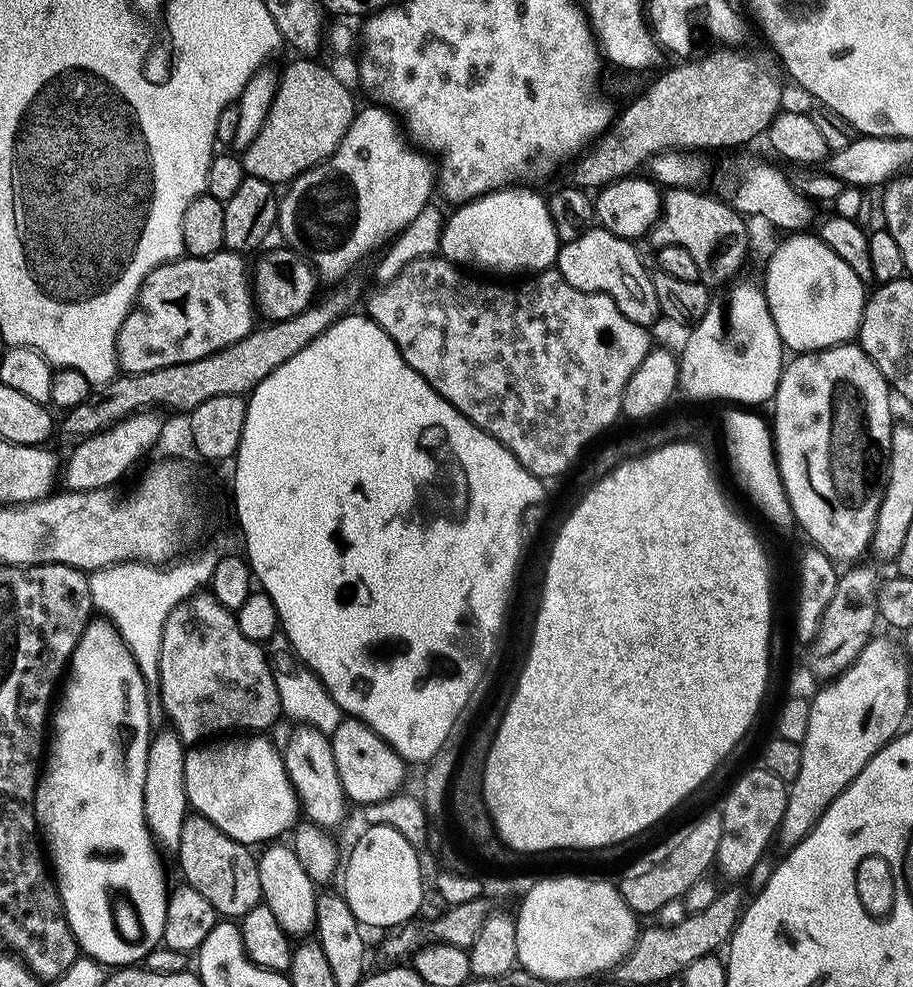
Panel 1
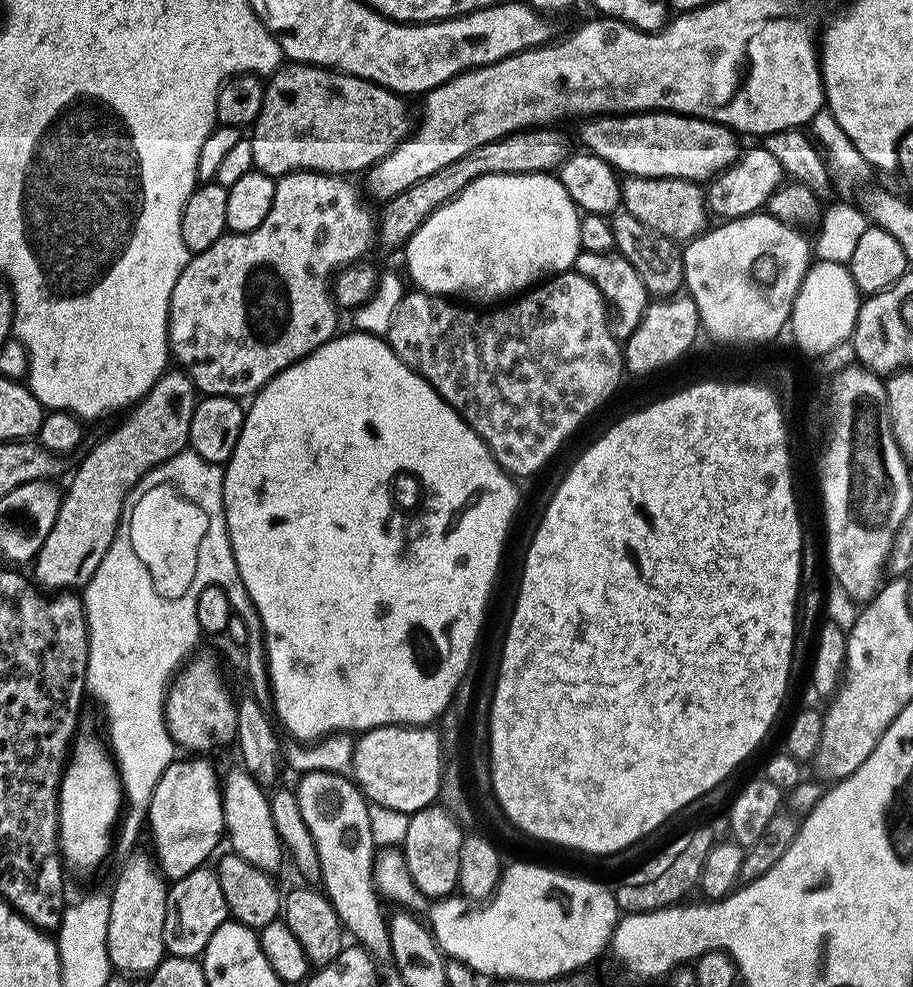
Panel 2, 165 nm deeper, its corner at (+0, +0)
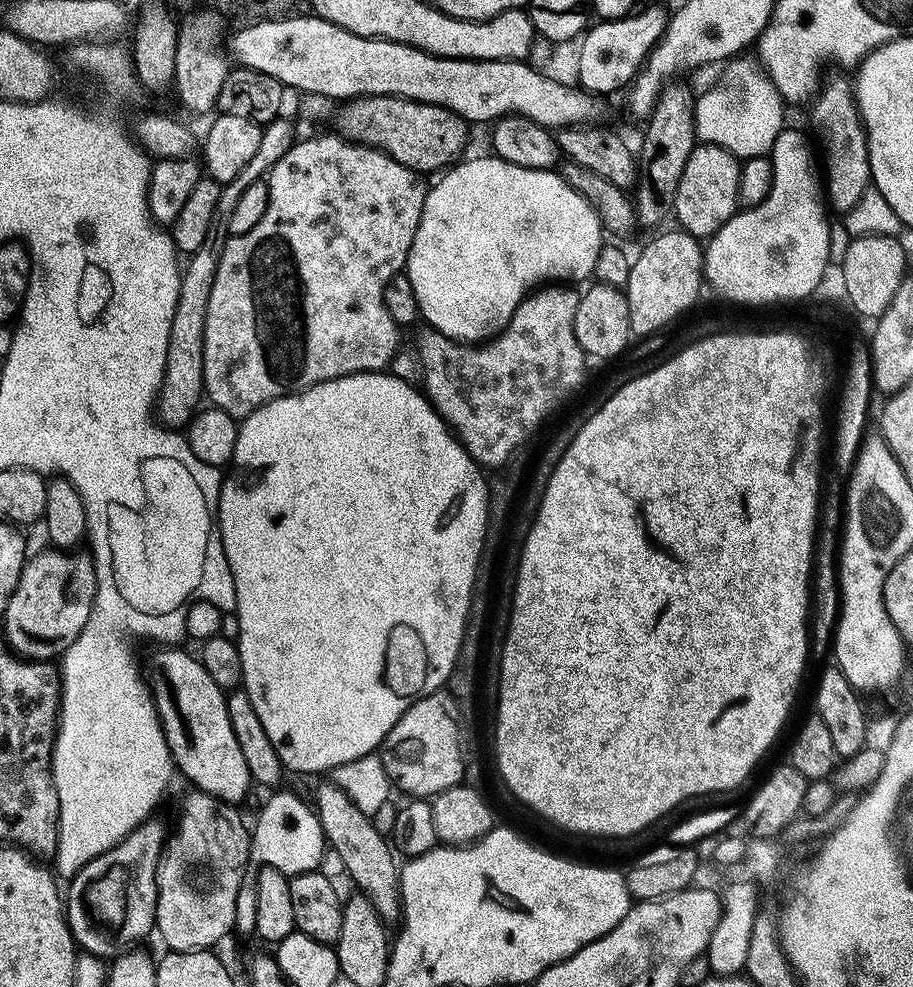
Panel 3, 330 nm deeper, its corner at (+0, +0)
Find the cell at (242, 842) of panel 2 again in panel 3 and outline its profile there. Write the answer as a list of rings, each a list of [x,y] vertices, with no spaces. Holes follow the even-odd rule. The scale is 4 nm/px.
[[[164,646],[159,649],[160,653],[156,656],[156,664],[160,667],[160,672],[164,675],[164,689],[159,693],[155,693],[154,699],[156,701],[156,711],[160,714],[160,725],[164,728],[164,737],[168,743],[168,749],[172,755],[172,763],[178,769],[179,775],[180,772],[185,776],[186,779],[192,783],[191,787],[193,789],[205,792],[211,796],[217,796],[219,800],[225,800],[230,805],[235,805],[236,800],[240,800],[248,792],[248,787],[253,787],[254,781],[250,770],[246,766],[246,758],[242,754],[242,746],[238,746],[238,738],[234,734],[234,726],[230,722],[230,710],[228,709],[228,698],[225,692],[225,689],[220,688],[214,682],[213,678],[210,678],[210,674],[207,673],[206,666],[203,665],[203,662],[200,658],[191,656],[188,652],[183,652],[183,647],[180,646]]]

